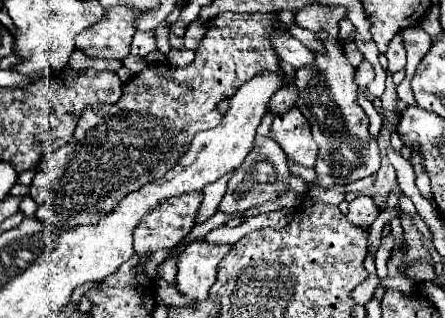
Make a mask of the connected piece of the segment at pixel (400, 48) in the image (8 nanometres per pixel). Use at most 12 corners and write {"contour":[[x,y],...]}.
{"contour":[[400,33],[389,42],[388,71],[395,73],[406,65],[406,51]]}

